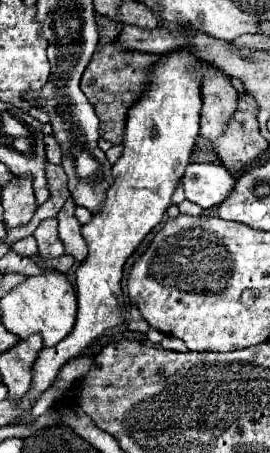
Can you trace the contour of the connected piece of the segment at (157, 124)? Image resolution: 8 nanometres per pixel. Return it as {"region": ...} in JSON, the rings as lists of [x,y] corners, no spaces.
{"region":[[[178,50],[178,52],[172,52],[172,54],[166,54],[166,56],[162,56],[164,60],[160,60],[154,68],[152,68],[152,86],[144,92],[144,96],[142,96],[142,100],[138,100],[136,104],[134,104],[134,108],[130,108],[130,112],[128,112],[128,122],[126,122],[126,132],[124,132],[124,152],[122,152],[122,156],[120,156],[120,160],[112,166],[112,174],[114,174],[114,184],[108,188],[108,192],[106,192],[106,200],[104,200],[104,208],[98,212],[98,214],[94,214],[92,216],[92,220],[90,220],[90,224],[86,224],[86,226],[82,226],[82,236],[84,236],[84,240],[86,240],[86,244],[88,244],[88,256],[86,256],[86,260],[78,266],[78,270],[76,270],[76,294],[78,294],[78,302],[82,304],[80,306],[80,312],[78,312],[78,316],[76,316],[76,324],[74,324],[74,330],[66,336],[66,338],[62,338],[56,346],[52,346],[52,348],[42,348],[42,352],[40,352],[40,356],[38,356],[38,360],[36,360],[36,364],[34,364],[34,368],[32,368],[32,390],[24,396],[24,398],[20,398],[18,400],[18,404],[22,406],[22,408],[26,408],[26,410],[30,410],[32,406],[34,406],[34,400],[44,392],[44,390],[48,390],[50,386],[52,386],[52,382],[56,380],[56,376],[58,376],[58,372],[60,372],[60,368],[70,360],[70,358],[74,358],[74,356],[78,356],[80,352],[84,352],[86,348],[88,348],[88,344],[92,342],[92,340],[96,340],[104,330],[108,330],[108,328],[112,328],[112,326],[116,326],[116,324],[122,324],[124,322],[124,312],[126,312],[126,308],[124,308],[124,296],[122,296],[122,286],[120,286],[120,282],[122,282],[122,274],[124,274],[124,264],[126,264],[126,260],[130,258],[130,254],[138,248],[138,244],[144,240],[144,236],[162,220],[162,214],[166,212],[166,208],[168,208],[168,204],[170,204],[170,198],[172,198],[172,194],[174,194],[174,190],[176,190],[176,186],[178,186],[178,182],[180,182],[180,178],[184,176],[184,170],[186,170],[186,166],[188,166],[188,162],[190,162],[190,152],[192,152],[192,148],[194,148],[194,142],[196,142],[196,138],[198,138],[198,134],[200,134],[200,108],[202,108],[202,96],[200,96],[200,76],[198,76],[198,72],[194,70],[196,68],[196,64],[200,62],[194,54],[190,54],[190,50]]]}

